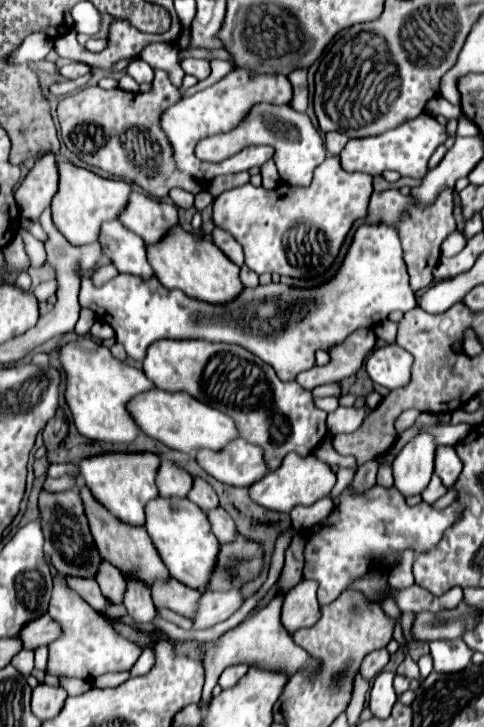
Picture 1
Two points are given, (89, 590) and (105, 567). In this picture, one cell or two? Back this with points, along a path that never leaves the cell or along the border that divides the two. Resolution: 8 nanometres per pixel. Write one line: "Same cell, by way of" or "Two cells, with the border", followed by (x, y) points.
Two cells, with the border (94, 579), (98, 583), (98, 586), (100, 587), (102, 594), (106, 596), (107, 599), (110, 599), (112, 604)

